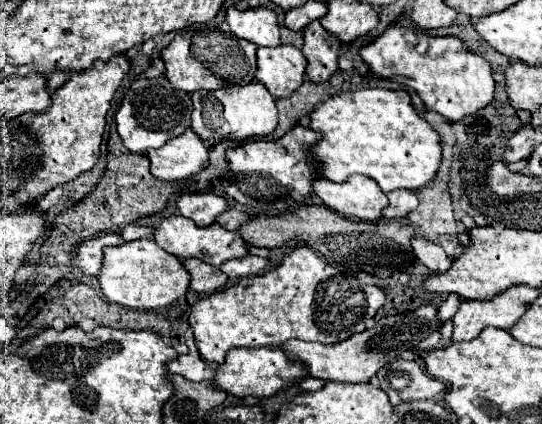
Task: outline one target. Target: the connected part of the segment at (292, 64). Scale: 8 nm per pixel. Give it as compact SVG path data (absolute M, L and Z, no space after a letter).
M296 46L258 48L256 78L274 98L288 98L304 82L306 60Z

